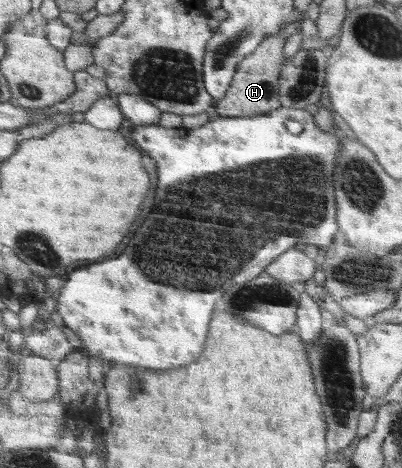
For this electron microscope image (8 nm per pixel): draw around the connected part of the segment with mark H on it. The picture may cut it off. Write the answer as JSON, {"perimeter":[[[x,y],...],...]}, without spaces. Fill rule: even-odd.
{"perimeter":[[[291,22],[281,33],[268,35],[268,40],[264,39],[264,44],[260,43],[252,56],[248,55],[248,60],[244,59],[244,64],[240,65],[240,72],[236,72],[236,80],[232,79],[232,88],[228,87],[228,96],[223,96],[224,100],[217,99],[215,112],[216,116],[222,118],[242,118],[244,116],[262,116],[280,108],[278,100],[278,76],[282,62],[282,48],[286,44],[286,38],[301,32],[300,22]]]}

